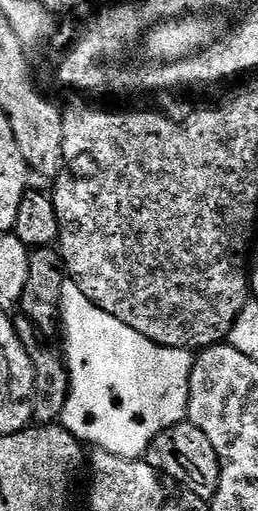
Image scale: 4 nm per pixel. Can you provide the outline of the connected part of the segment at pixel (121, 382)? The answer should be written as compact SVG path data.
M71 280L61 287L62 352L65 354L67 374L71 380L69 399L61 418L62 428L69 430L76 439L90 443L125 459L139 459L144 456L149 443L161 431L173 427L187 416L187 388L191 378L193 357L188 350L170 349L164 345L154 345L145 335L125 327L121 319L113 319L101 307L97 307L81 292L81 287Z

